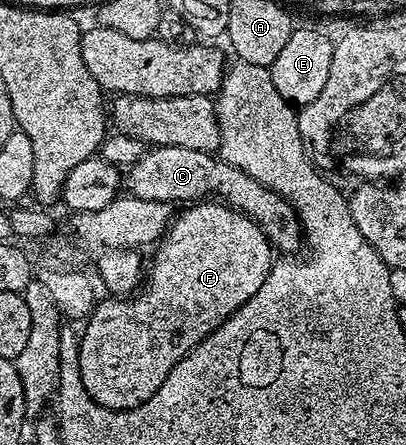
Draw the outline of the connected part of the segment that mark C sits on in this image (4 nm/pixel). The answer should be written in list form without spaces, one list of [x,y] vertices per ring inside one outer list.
[[[157,145],[148,148],[137,163],[129,166],[125,173],[125,189],[130,196],[137,199],[153,199],[154,201],[169,201],[172,203],[198,203],[208,199],[218,199],[222,204],[236,209],[246,217],[252,217],[261,227],[261,231],[267,236],[276,250],[287,249],[291,245],[291,217],[293,221],[293,210],[291,205],[277,191],[273,191],[268,185],[262,185],[253,175],[237,167],[225,163],[215,153],[205,151],[189,151],[189,147],[165,147]]]

